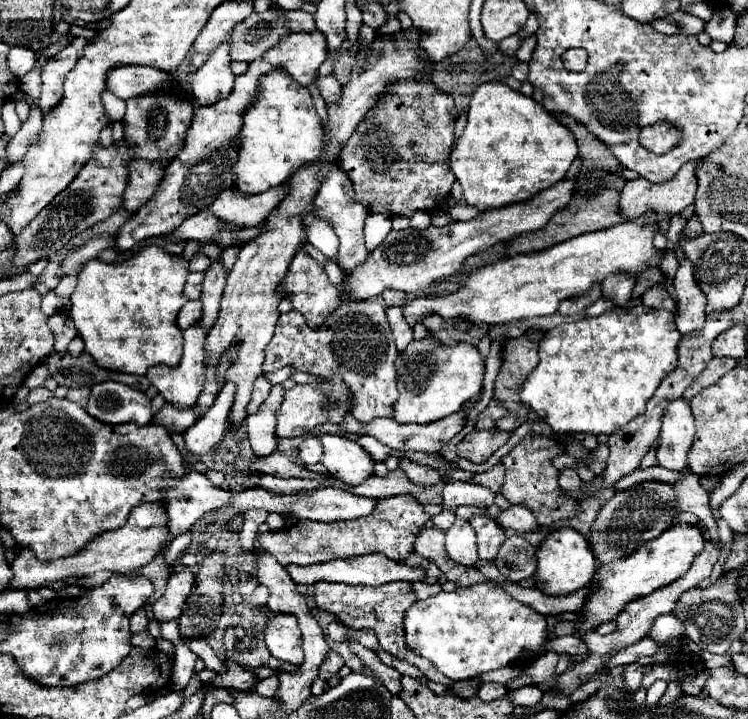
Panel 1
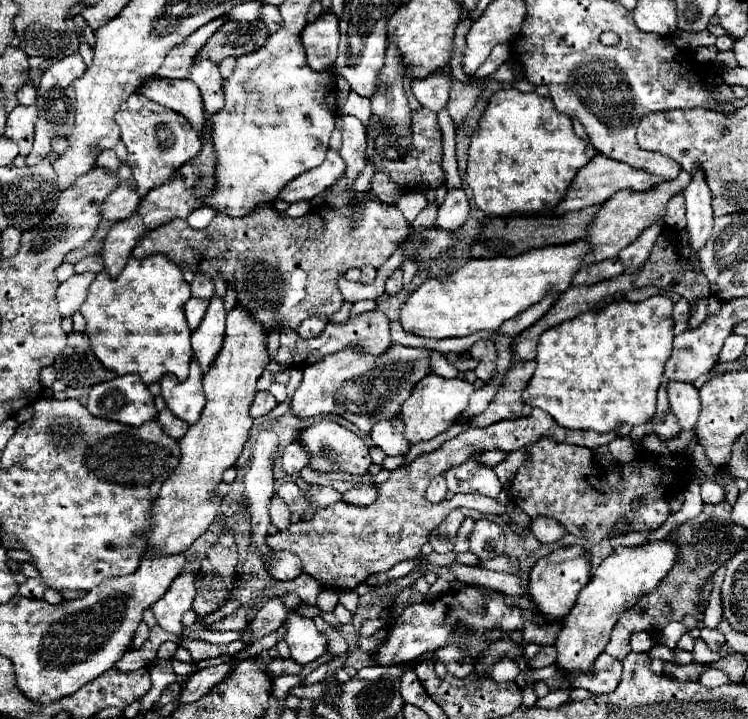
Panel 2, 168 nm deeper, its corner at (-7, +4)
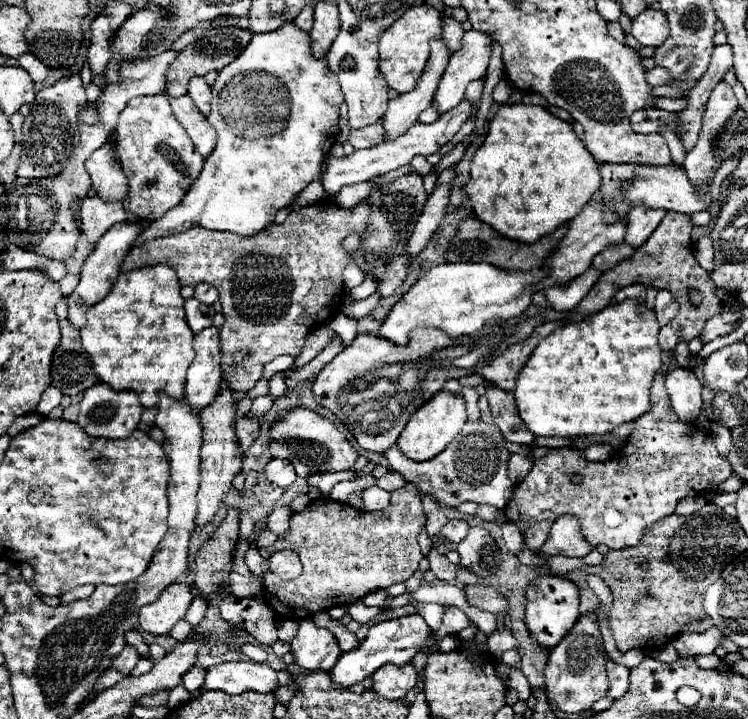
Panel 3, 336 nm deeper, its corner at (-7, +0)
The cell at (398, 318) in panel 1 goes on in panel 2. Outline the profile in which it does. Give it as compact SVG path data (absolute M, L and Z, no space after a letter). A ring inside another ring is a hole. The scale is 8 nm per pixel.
M432 352L432 364L434 364L434 374L442 378L458 378L458 370L438 352Z

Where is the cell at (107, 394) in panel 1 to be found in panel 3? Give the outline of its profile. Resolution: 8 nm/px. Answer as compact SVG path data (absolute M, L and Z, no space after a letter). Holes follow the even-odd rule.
M100 382L84 392L84 398L80 402L80 416L78 424L86 430L90 436L106 436L106 438L128 438L140 424L142 416L142 404L138 400L138 394L134 390L122 390L116 392L108 384Z

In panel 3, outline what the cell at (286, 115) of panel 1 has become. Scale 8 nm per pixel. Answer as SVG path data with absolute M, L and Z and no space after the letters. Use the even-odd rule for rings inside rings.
M284 22L272 34L254 34L250 46L234 62L220 70L212 86L212 94L214 98L208 122L218 132L216 148L204 160L200 178L192 184L182 202L168 210L164 218L154 220L134 244L152 240L156 236L170 236L192 226L228 230L242 236L254 234L272 224L274 214L280 208L290 206L310 182L320 178L324 158L338 140L338 118L344 96L340 84L336 82L336 74L328 70L326 60L312 58L308 32L300 30L294 22Z

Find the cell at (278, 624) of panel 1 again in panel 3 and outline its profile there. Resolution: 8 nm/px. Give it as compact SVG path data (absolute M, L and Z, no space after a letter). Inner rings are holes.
M310 618L298 624L298 634L290 648L294 662L304 670L332 670L342 654L332 632L314 626Z

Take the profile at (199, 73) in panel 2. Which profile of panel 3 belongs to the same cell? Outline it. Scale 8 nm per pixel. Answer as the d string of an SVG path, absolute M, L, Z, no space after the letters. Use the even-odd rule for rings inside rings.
M194 76L194 78L190 80L190 84L188 84L188 94L192 96L192 100L194 100L194 104L198 106L198 110L200 110L204 116L208 116L208 112L210 112L210 100L212 100L212 90L210 90L210 86L206 84L206 80L204 80L202 76Z

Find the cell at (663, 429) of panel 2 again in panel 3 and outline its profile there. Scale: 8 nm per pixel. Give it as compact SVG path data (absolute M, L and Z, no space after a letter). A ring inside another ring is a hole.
M662 372L654 376L650 394L652 408L634 422L632 430L636 450L634 446L626 446L618 458L590 462L574 448L550 448L544 458L534 462L530 474L514 486L512 500L504 512L520 528L526 546L538 552L554 520L564 514L578 518L580 530L592 546L636 546L648 526L674 512L678 500L704 494L712 482L718 484L730 478L732 468L718 454L710 434L702 432L696 424L684 424L676 418ZM572 476L580 476L582 482L574 484Z

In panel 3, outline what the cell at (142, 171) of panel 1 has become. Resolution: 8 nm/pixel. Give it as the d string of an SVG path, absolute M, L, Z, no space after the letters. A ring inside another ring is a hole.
M94 196L94 198L84 198L82 202L80 230L92 244L98 242L110 226L124 220L126 220L126 210L120 200L106 202L100 196Z

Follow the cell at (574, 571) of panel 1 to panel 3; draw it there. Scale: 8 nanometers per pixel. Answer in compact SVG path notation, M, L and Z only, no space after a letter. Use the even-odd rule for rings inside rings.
M544 574L544 576L534 578L528 584L526 598L528 598L528 602L526 602L526 620L524 622L526 622L532 638L544 648L554 648L556 642L560 642L560 638L564 634L568 634L568 630L574 626L576 618L580 616L578 586L572 580L562 578L558 574Z

